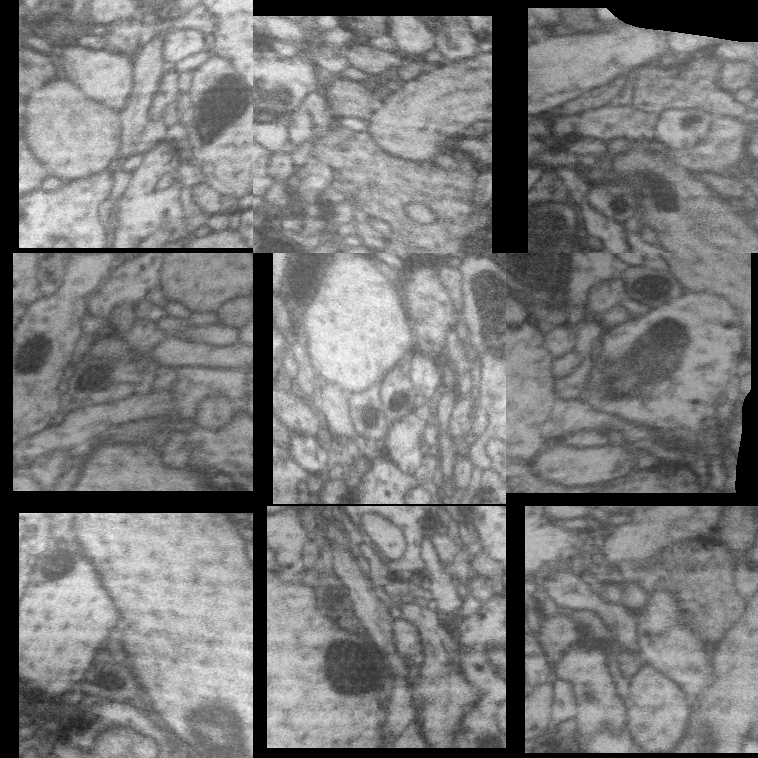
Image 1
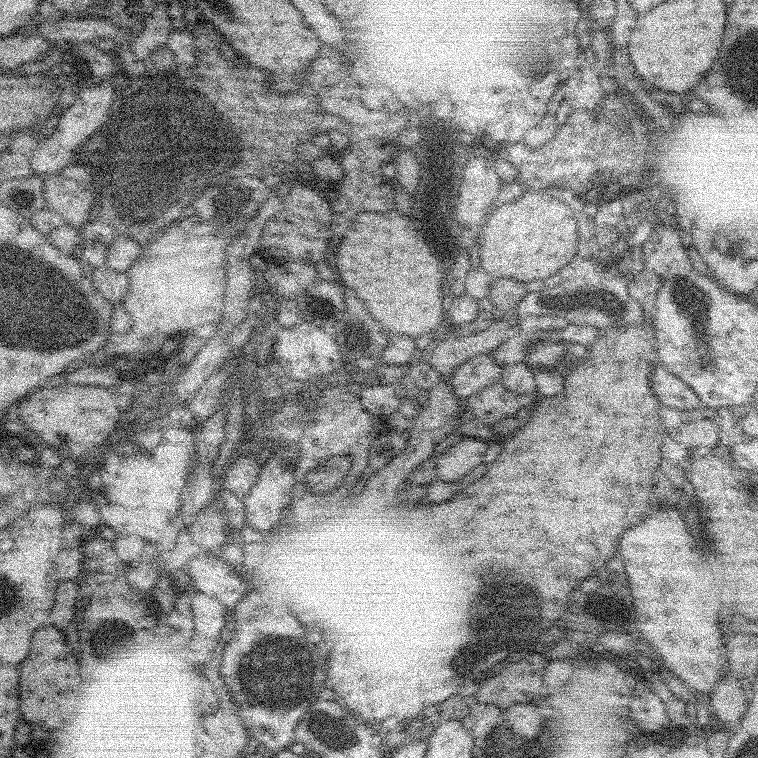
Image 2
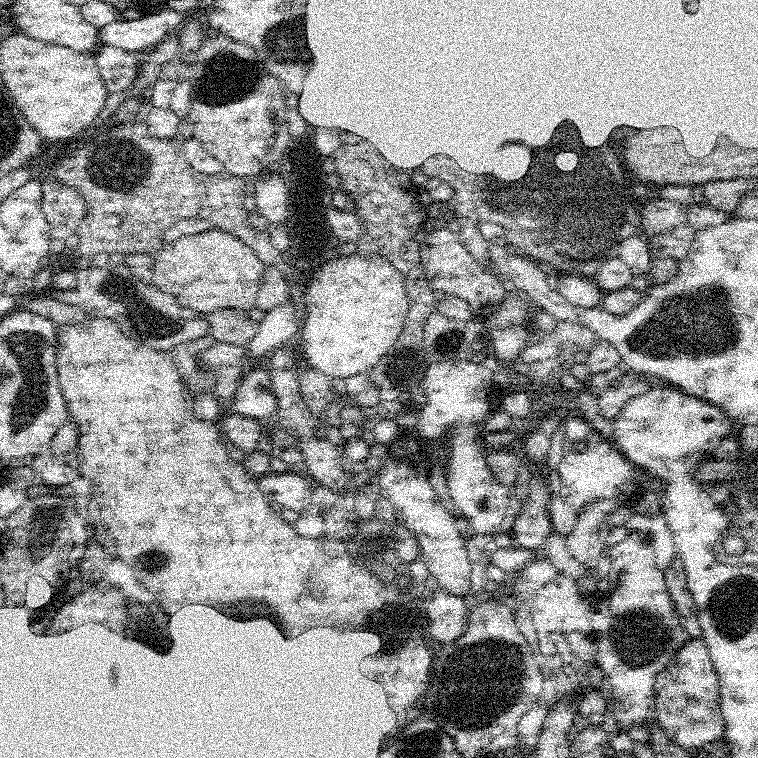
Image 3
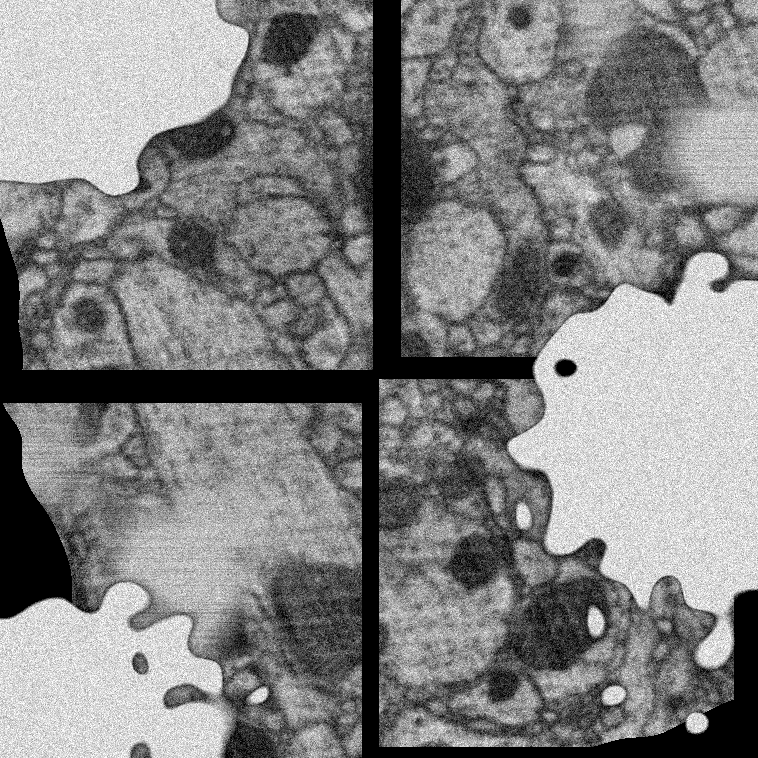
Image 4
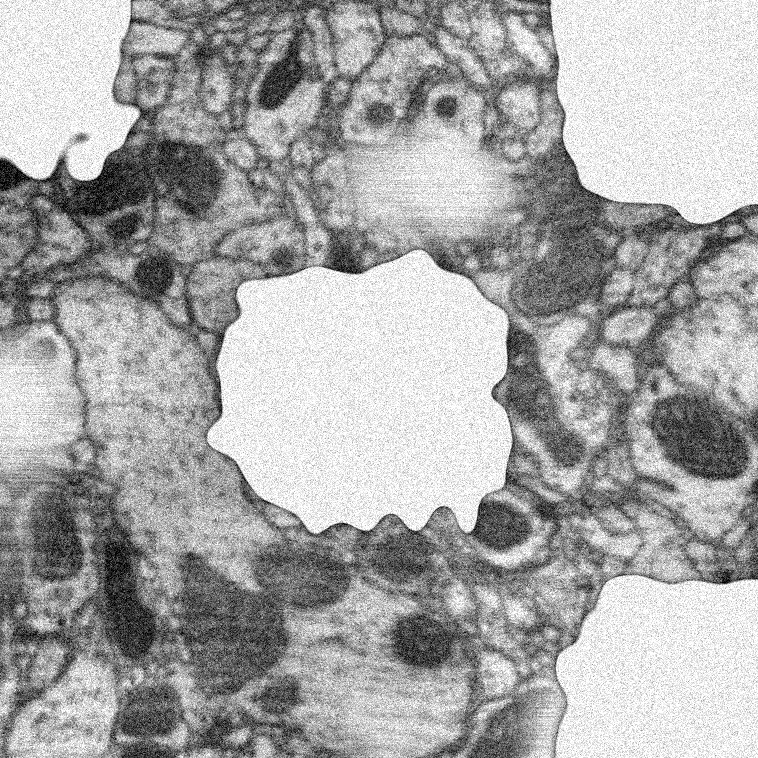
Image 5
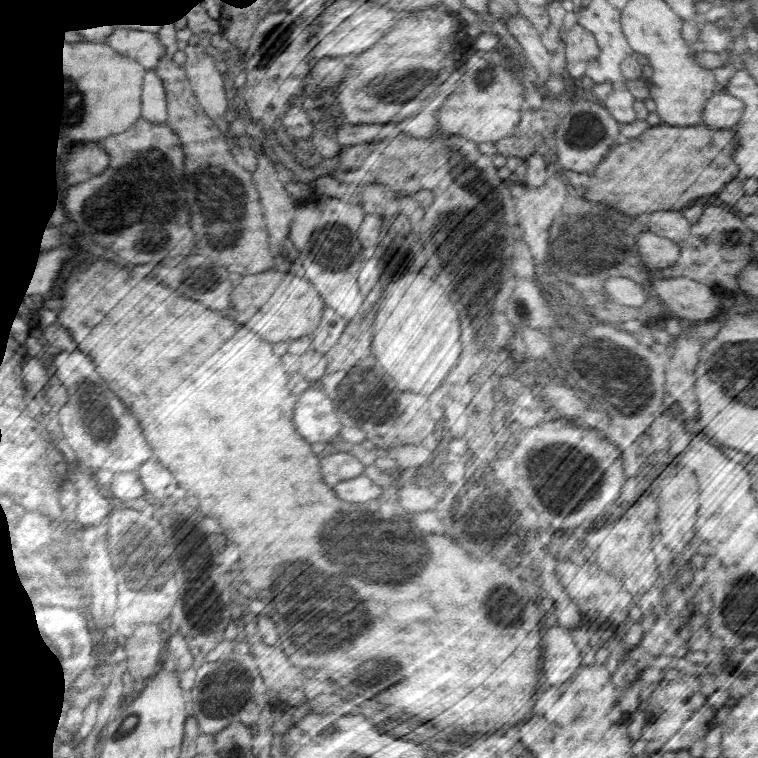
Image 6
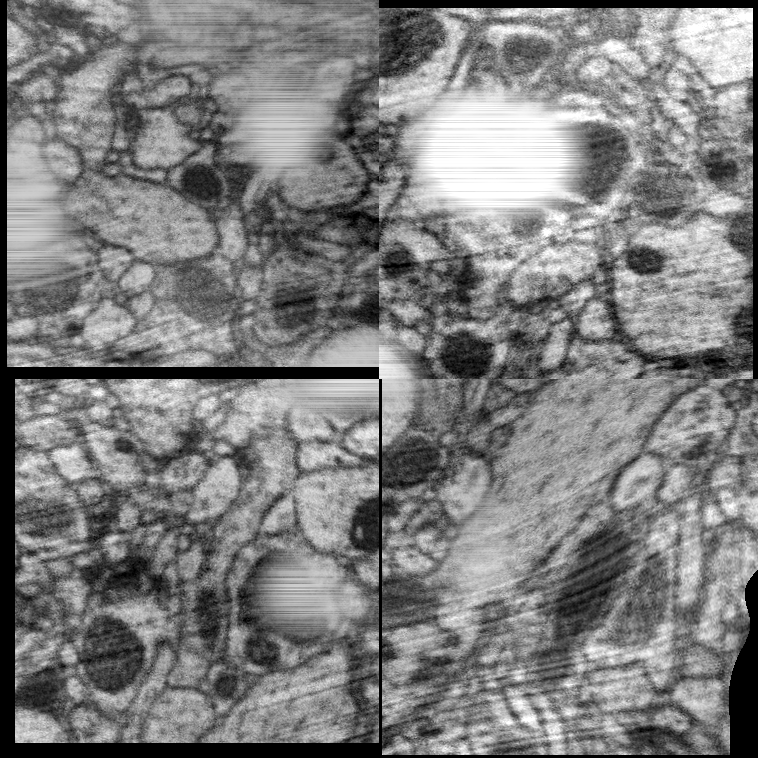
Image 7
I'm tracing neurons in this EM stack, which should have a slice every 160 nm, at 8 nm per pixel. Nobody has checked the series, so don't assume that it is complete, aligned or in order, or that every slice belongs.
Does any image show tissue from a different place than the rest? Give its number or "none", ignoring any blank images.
none

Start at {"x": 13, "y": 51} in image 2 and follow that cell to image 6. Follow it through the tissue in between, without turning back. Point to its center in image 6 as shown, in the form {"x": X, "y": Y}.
{"x": 649, "y": 26}

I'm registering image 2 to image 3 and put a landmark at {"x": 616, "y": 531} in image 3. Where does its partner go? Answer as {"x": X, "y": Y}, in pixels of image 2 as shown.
{"x": 119, "y": 524}

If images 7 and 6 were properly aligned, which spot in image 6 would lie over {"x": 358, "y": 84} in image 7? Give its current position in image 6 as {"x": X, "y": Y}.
{"x": 449, "y": 12}

